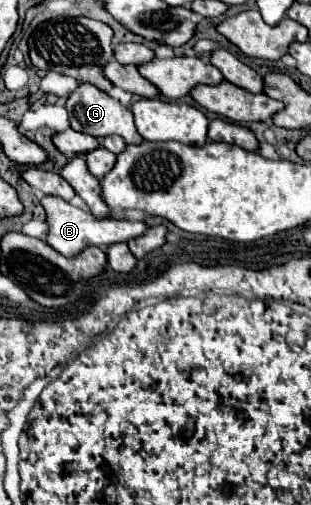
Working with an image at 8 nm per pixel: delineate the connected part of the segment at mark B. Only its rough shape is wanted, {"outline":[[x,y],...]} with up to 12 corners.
{"outline":[[42,196],[46,242],[62,256],[128,242],[144,222],[98,220],[58,196]]}

